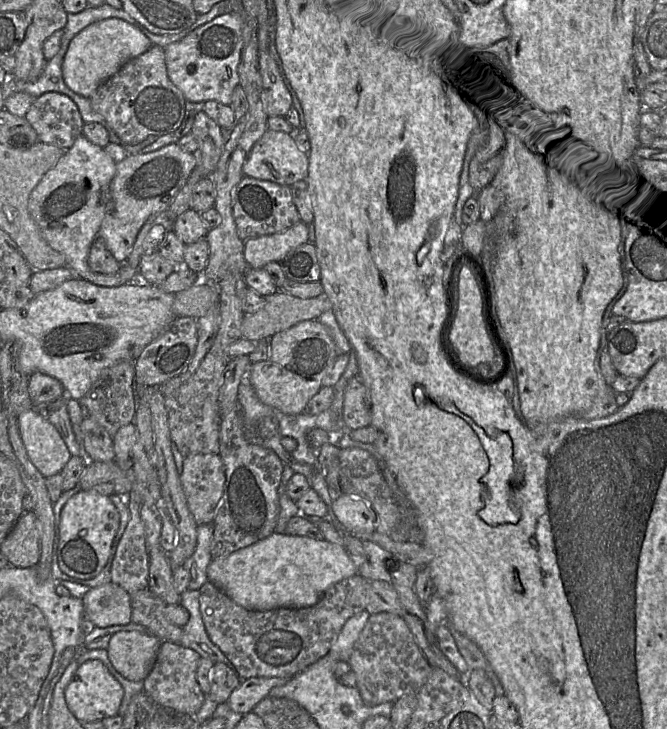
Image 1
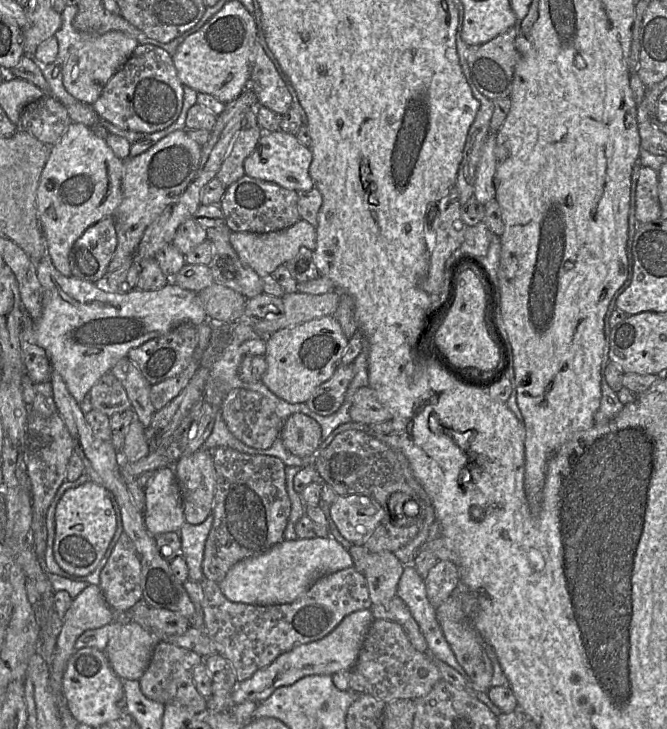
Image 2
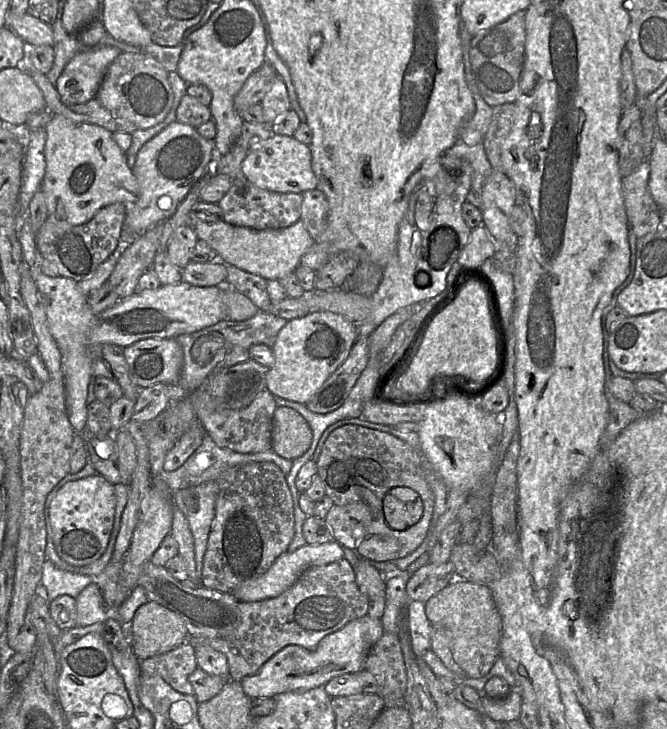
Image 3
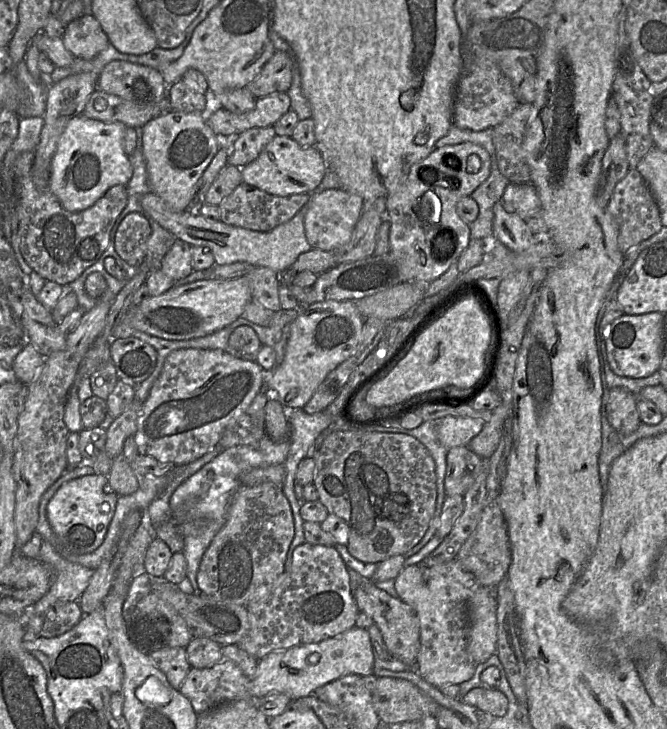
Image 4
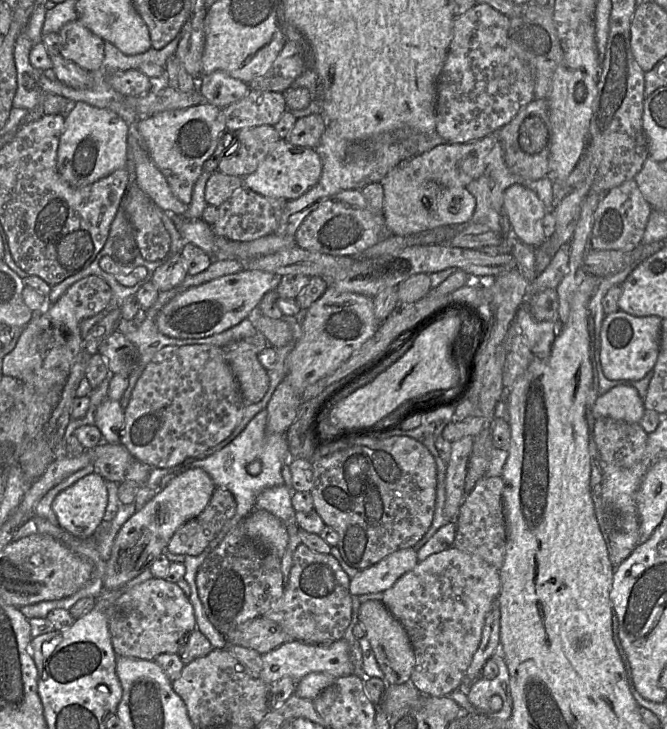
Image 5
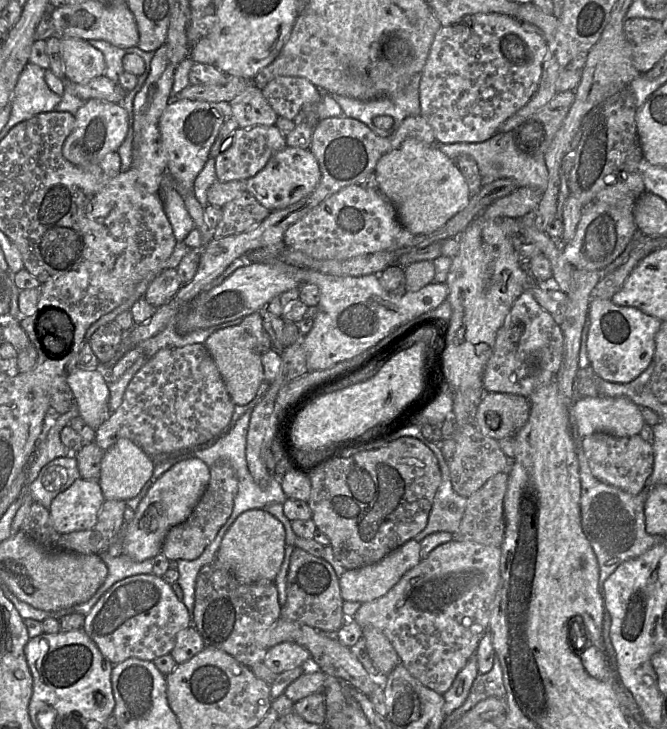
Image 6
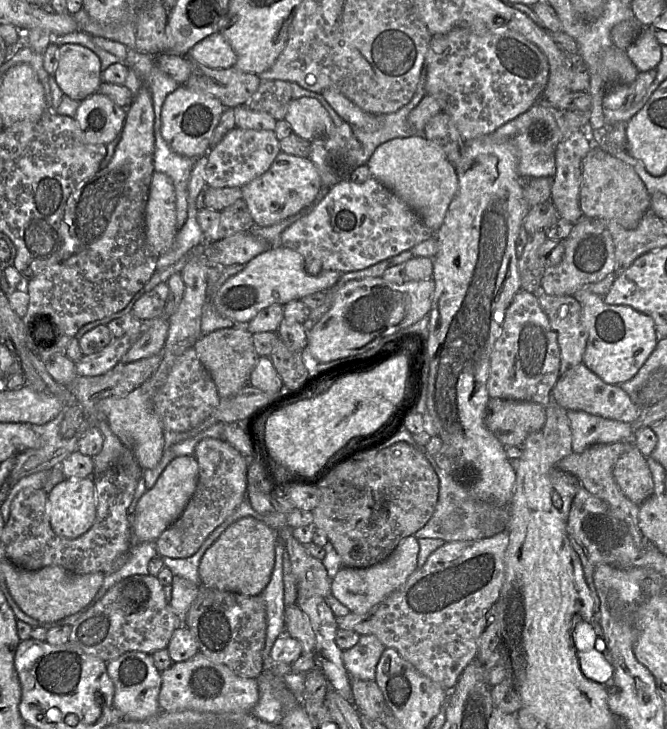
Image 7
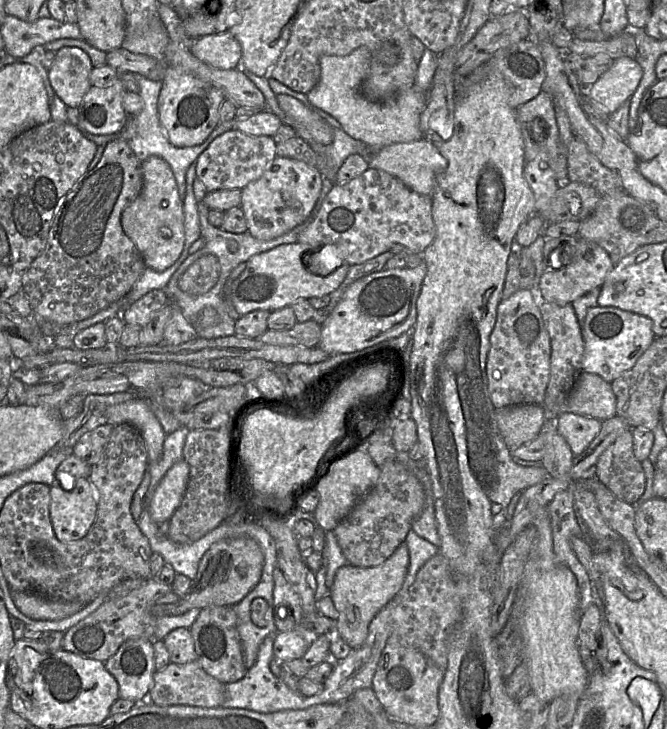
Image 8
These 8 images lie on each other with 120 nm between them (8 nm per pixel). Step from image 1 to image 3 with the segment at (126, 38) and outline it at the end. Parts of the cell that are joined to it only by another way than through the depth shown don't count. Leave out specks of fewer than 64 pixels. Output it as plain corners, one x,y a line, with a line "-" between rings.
114,46
75,55
64,68
55,88
66,105
95,98
110,64
122,53

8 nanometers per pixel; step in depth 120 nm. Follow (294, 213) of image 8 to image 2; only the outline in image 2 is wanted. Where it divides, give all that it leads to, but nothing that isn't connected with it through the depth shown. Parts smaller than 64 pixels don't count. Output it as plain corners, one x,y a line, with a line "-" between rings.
278,130
262,134
254,150
244,161
244,171
251,178
272,182
296,192
307,191
314,187
309,174
311,162
310,147
302,145
295,134

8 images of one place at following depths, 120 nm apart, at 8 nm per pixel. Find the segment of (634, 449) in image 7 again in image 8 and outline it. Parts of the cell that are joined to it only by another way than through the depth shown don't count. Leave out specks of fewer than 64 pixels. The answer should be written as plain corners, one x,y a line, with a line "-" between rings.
628,429
604,451
595,476
620,500
637,504
645,492
646,477
633,451
633,433

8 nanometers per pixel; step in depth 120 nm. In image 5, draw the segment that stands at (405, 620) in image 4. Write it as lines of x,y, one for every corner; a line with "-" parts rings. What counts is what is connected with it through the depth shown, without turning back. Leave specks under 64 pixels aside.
369,600
362,603
359,607
359,621
365,627
365,636
384,673
385,682
387,684
409,682
415,665
415,655
410,638
400,621
380,600

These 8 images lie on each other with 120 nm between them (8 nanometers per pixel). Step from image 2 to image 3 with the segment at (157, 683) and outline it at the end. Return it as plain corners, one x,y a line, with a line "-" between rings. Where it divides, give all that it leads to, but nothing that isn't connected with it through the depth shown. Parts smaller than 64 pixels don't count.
185,642
177,648
140,661
140,670
144,676
160,676
175,691
194,696
189,676
198,668
195,645

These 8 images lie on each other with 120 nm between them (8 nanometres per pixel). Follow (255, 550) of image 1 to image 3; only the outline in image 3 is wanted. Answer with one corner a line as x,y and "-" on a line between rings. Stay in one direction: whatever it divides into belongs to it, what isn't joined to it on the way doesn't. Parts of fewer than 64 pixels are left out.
334,540
318,545
306,544
295,552
283,553
263,575
242,583
232,594
239,602
257,602
275,598
292,587
308,568
327,565
343,558
344,551

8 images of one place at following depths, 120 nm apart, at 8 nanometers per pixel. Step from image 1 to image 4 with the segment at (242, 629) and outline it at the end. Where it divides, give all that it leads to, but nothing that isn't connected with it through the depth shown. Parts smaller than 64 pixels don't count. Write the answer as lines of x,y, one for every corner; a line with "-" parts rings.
307,542
295,548
290,570
284,571
263,597
246,608
250,628
237,645
258,661
274,651
341,635
355,626
360,613
347,566
338,551
334,546

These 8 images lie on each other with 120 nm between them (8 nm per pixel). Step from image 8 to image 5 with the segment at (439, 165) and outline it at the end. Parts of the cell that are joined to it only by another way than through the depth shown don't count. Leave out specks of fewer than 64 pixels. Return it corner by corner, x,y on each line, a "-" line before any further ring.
399,169
392,170
381,181
384,191
383,215
390,234
409,236
440,226
458,225
470,221
476,201
473,195
464,187
450,188
436,199
430,200
424,195
423,189
413,183

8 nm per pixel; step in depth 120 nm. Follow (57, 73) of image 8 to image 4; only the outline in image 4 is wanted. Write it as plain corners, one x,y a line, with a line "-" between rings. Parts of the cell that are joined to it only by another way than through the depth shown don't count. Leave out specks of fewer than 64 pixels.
93,15
71,21
64,29
62,40
74,58
85,60
95,58
110,43
100,22

